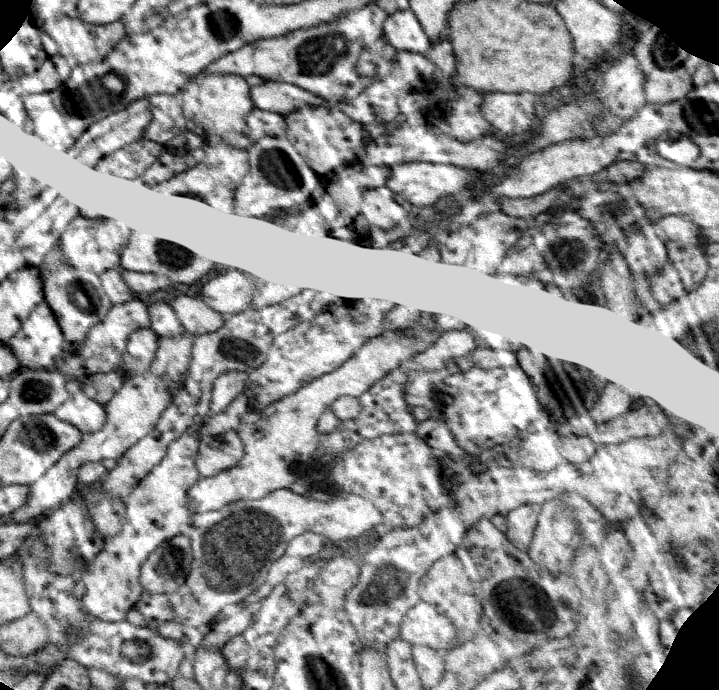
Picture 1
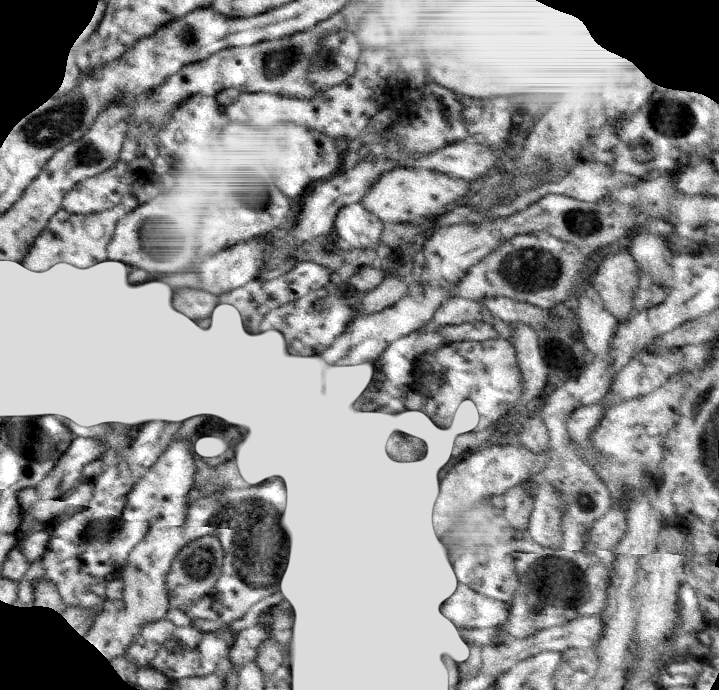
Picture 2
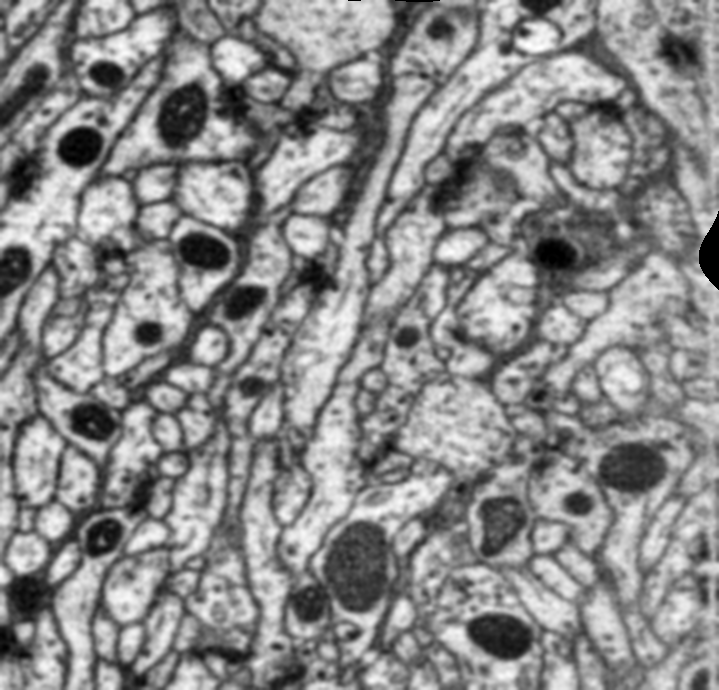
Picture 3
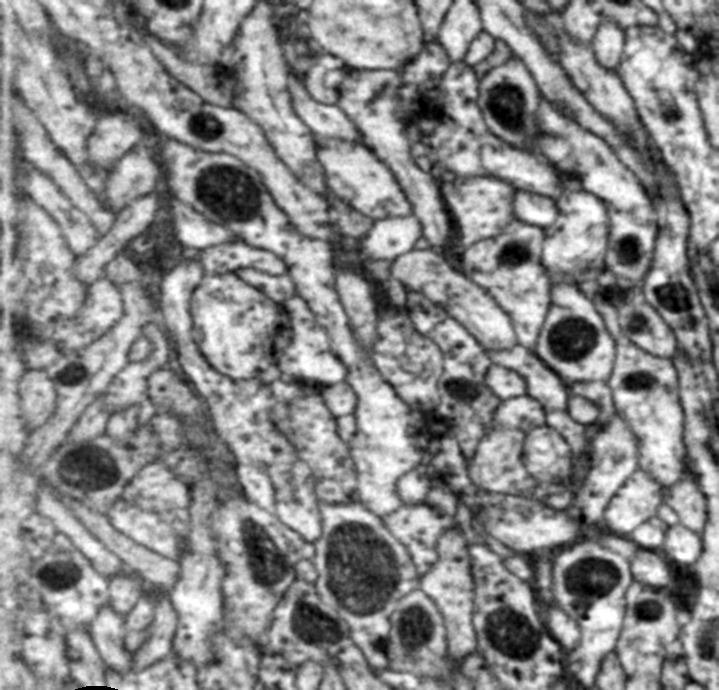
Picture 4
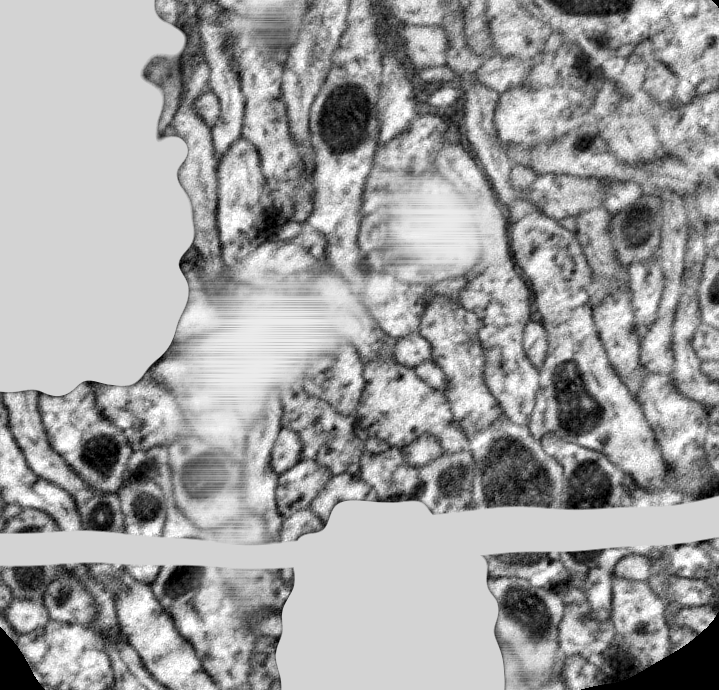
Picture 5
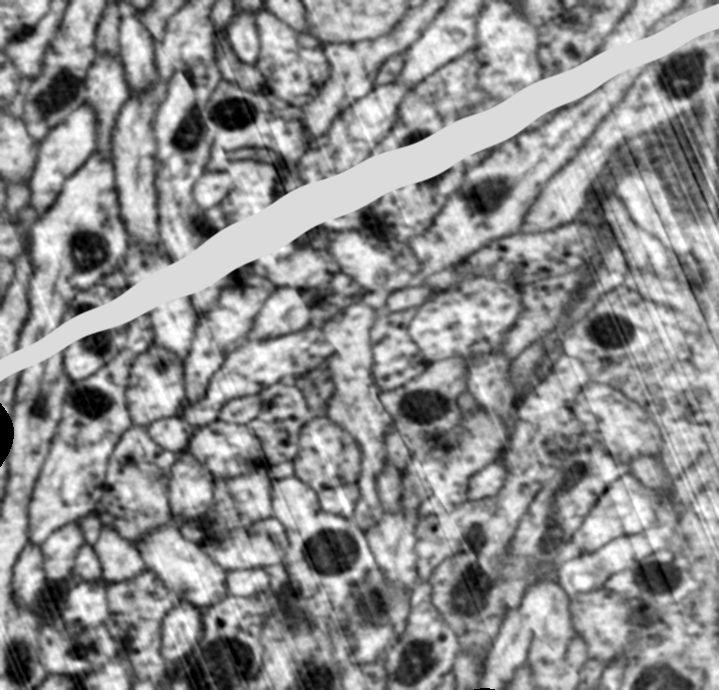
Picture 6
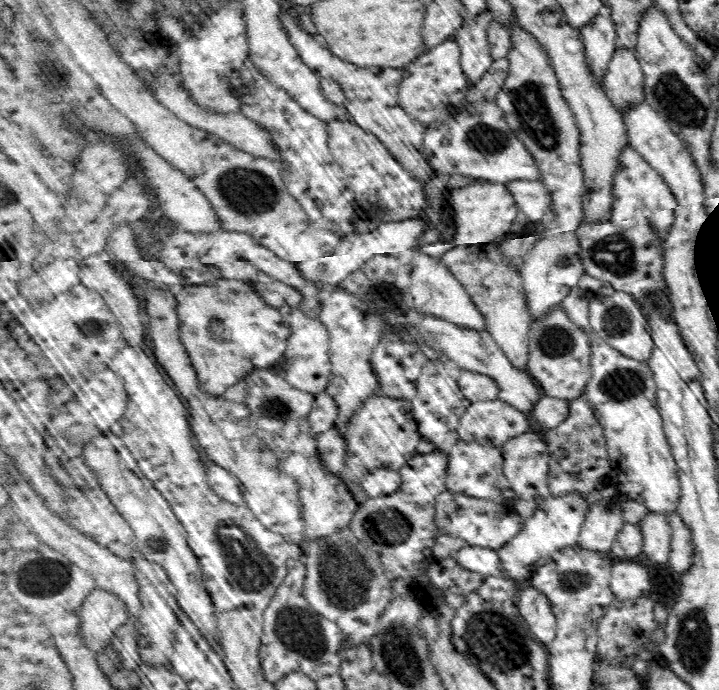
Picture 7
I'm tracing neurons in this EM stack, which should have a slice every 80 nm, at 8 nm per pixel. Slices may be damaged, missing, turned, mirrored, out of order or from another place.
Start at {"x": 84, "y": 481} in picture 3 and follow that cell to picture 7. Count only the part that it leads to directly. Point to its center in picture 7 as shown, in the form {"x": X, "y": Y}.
{"x": 604, "y": 521}

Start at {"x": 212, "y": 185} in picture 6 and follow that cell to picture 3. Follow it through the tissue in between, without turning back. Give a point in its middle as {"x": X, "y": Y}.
{"x": 154, "y": 221}

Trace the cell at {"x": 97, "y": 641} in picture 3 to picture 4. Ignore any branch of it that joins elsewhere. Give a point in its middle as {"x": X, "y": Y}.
{"x": 611, "y": 680}

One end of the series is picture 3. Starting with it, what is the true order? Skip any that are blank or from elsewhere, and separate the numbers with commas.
3, 1, 2, 4, 5, 7, 6

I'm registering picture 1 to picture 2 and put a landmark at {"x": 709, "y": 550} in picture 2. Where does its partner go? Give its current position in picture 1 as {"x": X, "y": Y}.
{"x": 706, "y": 588}

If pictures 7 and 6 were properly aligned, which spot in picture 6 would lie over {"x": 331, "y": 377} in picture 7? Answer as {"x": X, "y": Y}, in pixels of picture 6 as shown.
{"x": 369, "y": 376}

